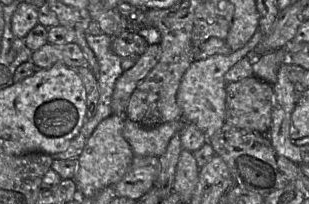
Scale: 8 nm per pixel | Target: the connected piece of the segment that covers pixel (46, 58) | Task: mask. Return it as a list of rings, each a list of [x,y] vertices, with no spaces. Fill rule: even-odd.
[[[75,42],[67,44],[46,43],[40,49],[32,52],[31,61],[37,69],[51,68],[57,64],[73,69],[88,66],[83,51]]]

